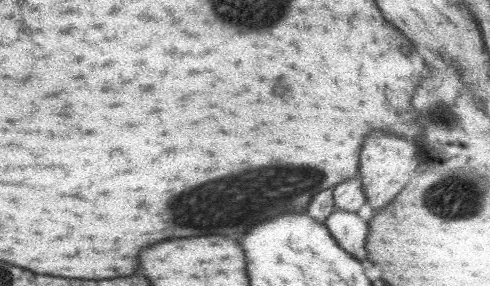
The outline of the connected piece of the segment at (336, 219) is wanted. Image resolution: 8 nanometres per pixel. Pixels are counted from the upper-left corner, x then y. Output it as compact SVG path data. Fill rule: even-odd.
M334 208L322 224L343 251L353 255L357 261L365 259L367 223L363 219L359 219L353 211Z

